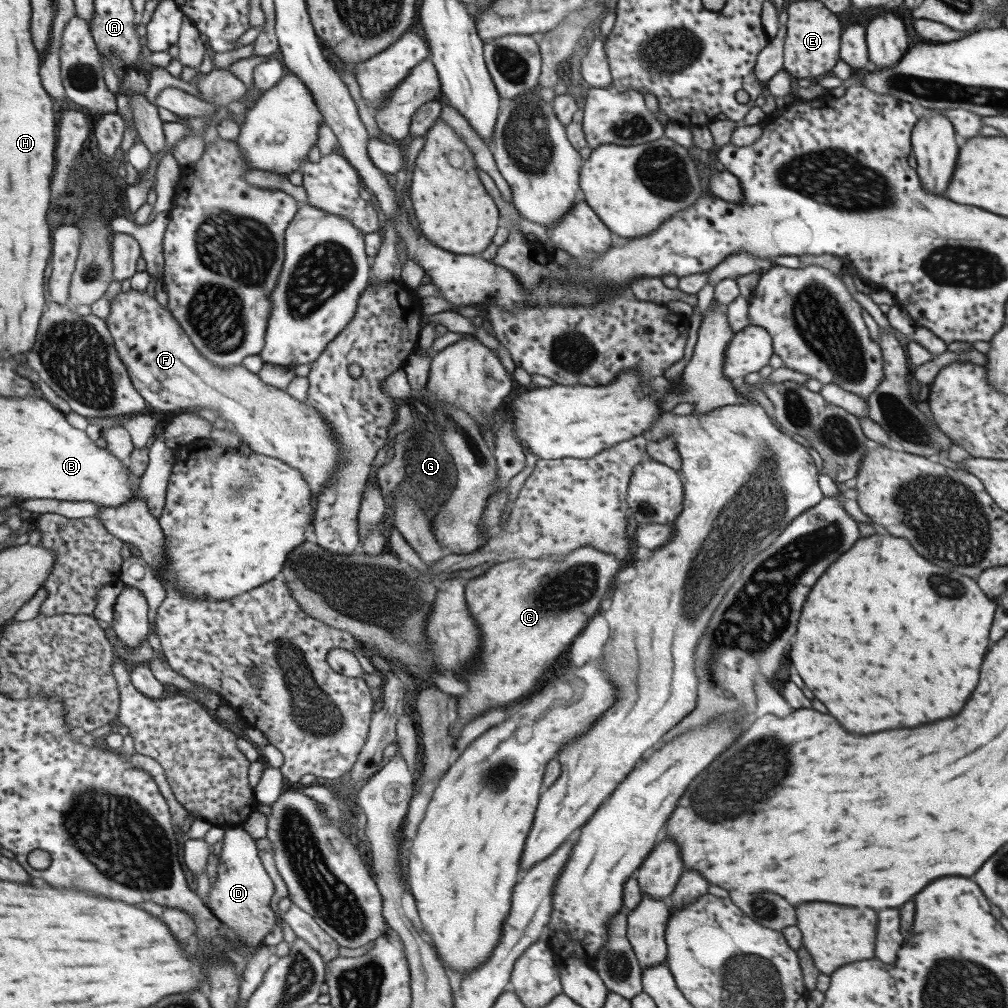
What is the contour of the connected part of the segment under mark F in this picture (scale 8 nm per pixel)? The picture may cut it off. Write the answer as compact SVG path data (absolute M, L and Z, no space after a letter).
M133 289L129 292L120 292L111 301L111 310L106 323L114 336L114 344L131 373L134 387L143 398L146 398L150 406L163 412L176 413L200 408L218 410L220 418L233 424L234 432L239 435L242 442L248 444L252 452L278 458L302 472L309 483L316 512L318 499L326 490L326 484L330 484L336 477L338 464L344 462L342 459L344 456L342 444L335 440L332 426L315 405L308 400L299 402L285 390L267 384L258 373L254 374L243 365L225 368L203 356L171 309L159 304L159 300L155 300L149 292L137 292Z

